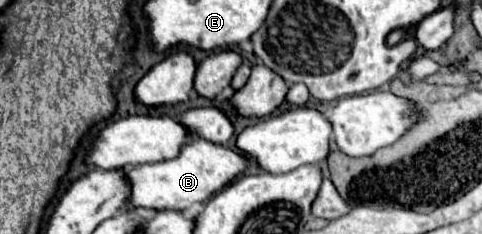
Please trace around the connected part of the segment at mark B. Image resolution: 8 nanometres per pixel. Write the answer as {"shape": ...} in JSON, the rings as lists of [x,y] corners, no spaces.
{"shape":[[[195,137],[189,141],[177,159],[169,159],[165,163],[151,163],[129,169],[127,175],[133,183],[131,203],[133,207],[149,207],[149,209],[189,209],[195,203],[207,203],[217,191],[221,191],[227,183],[231,183],[237,175],[241,175],[249,167],[249,157],[237,149],[229,149],[217,143],[211,143],[203,137]]]}

